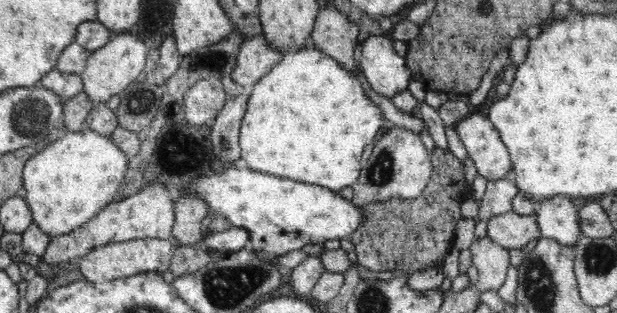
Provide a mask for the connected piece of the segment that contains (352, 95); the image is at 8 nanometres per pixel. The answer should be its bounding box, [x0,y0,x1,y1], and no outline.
[240,46,386,192]

